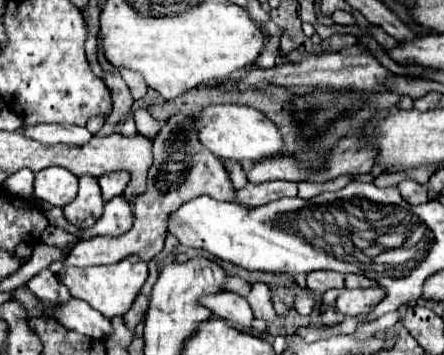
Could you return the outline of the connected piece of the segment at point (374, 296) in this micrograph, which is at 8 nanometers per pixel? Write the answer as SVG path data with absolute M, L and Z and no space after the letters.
M344 289L336 299L336 311L344 317L368 315L380 303L384 291L380 289Z

